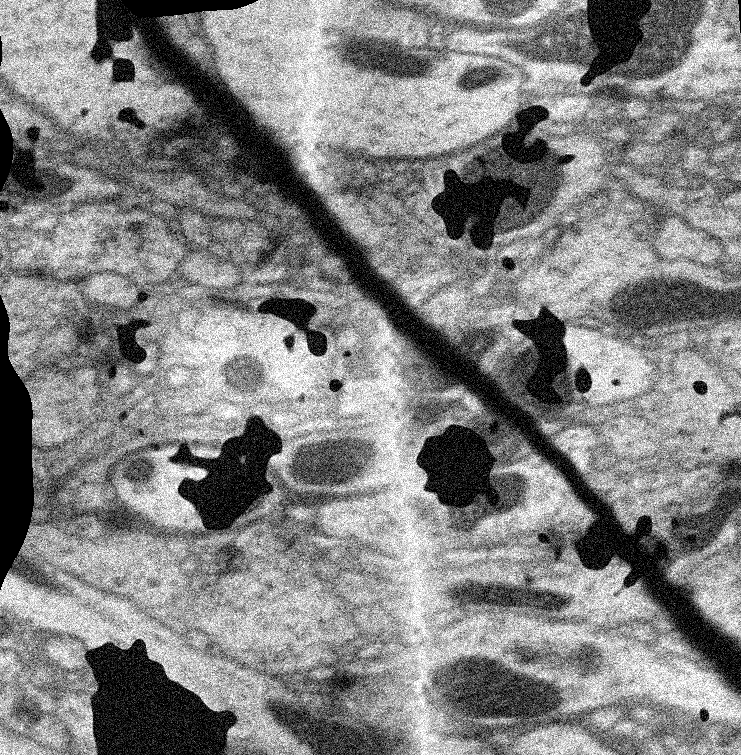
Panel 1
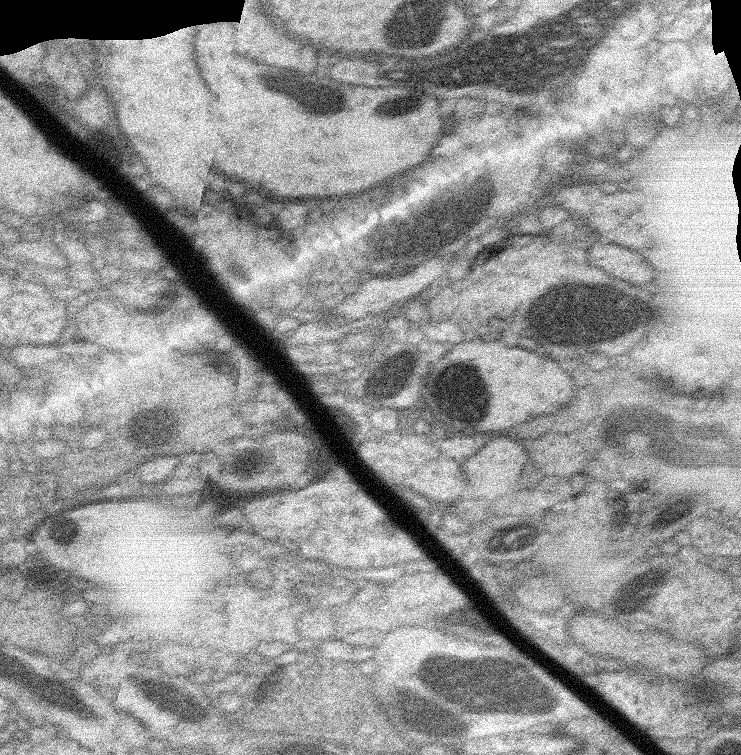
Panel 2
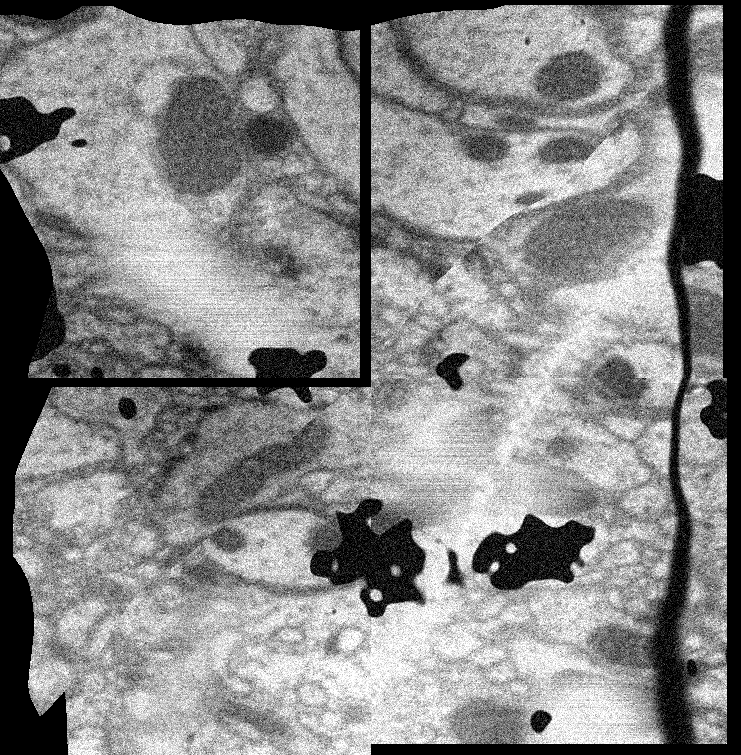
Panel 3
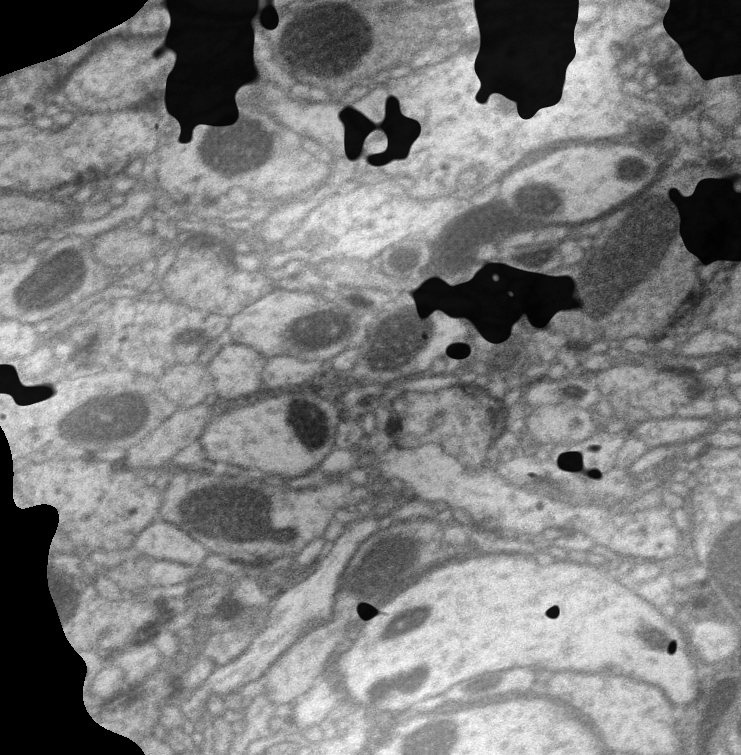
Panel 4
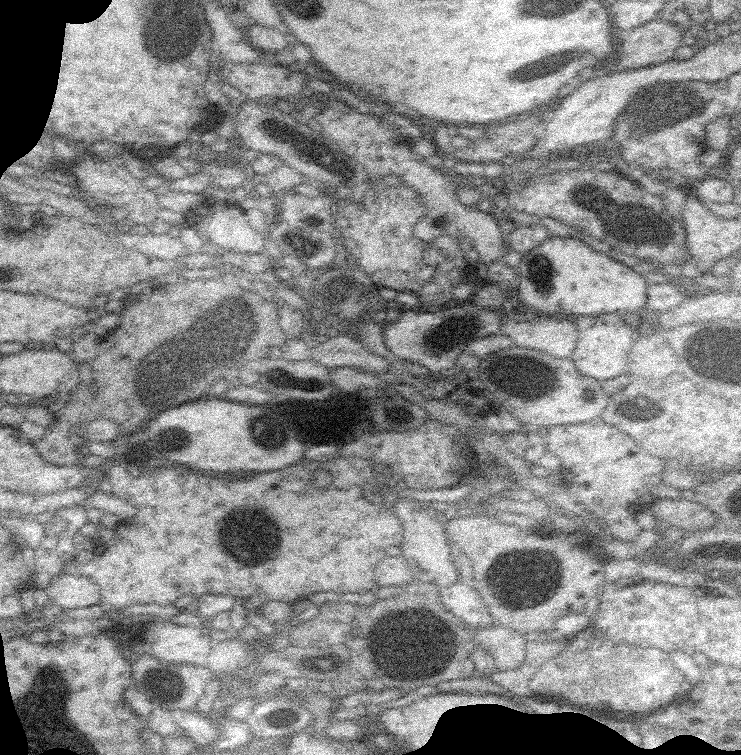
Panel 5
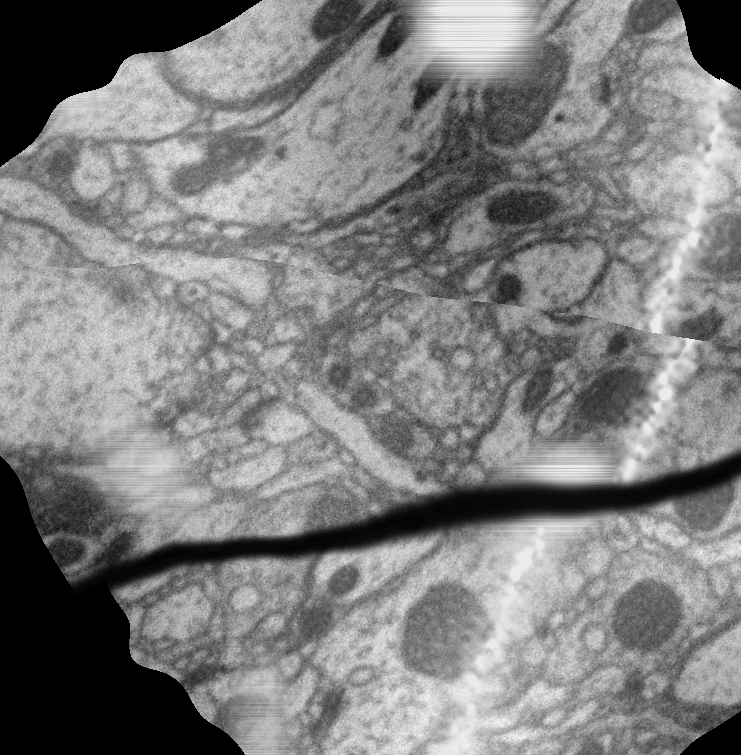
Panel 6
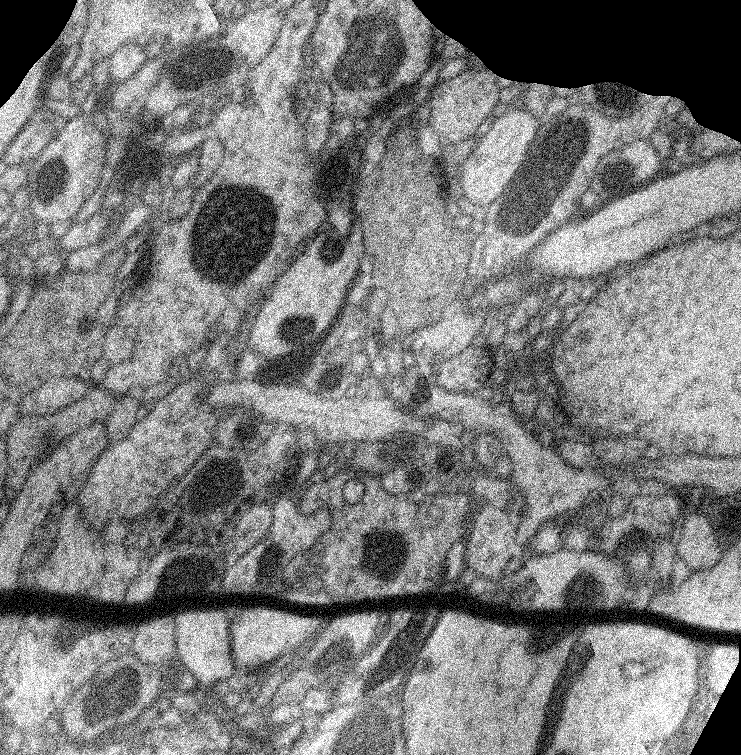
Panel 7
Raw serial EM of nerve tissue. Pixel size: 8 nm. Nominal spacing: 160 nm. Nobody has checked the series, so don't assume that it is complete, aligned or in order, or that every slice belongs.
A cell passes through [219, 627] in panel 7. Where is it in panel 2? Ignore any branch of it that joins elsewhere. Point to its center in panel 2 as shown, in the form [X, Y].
[493, 472]

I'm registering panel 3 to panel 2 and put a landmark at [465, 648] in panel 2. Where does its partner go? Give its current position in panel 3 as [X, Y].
[610, 670]

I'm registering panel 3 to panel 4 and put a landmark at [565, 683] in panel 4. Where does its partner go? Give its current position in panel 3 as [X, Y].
[414, 95]

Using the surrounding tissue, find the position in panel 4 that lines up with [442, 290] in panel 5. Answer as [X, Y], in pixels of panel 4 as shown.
[405, 393]

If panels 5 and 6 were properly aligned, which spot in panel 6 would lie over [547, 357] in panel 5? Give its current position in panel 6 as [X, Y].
[614, 373]

